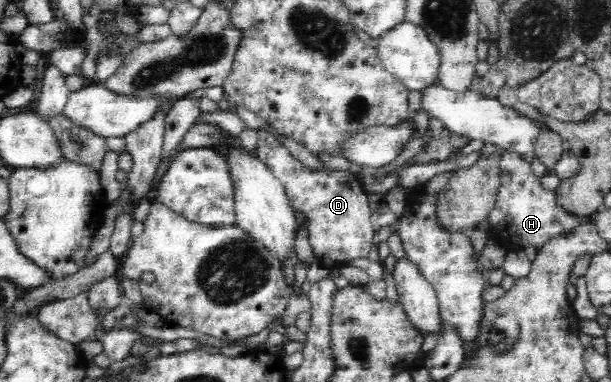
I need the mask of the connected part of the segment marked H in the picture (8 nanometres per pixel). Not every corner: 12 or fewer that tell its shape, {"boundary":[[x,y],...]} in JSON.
{"boundary":[[505,151],[489,214],[498,239],[537,250],[570,233],[532,166]]}

